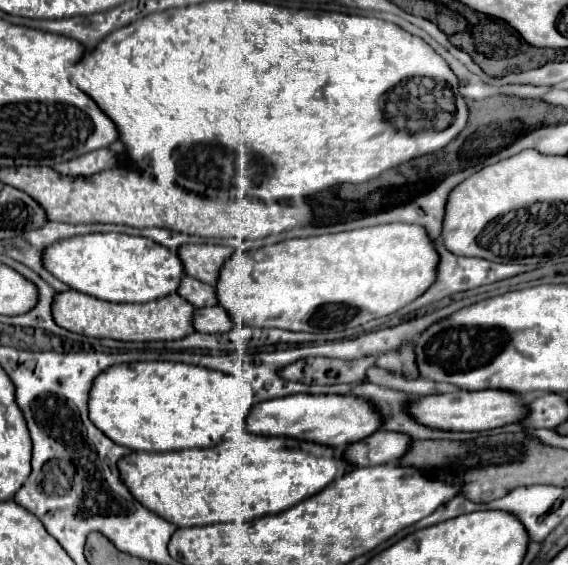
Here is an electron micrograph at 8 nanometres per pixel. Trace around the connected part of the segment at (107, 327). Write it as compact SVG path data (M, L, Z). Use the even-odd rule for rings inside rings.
M65 290L55 294L51 304L51 314L57 326L91 338L113 338L125 342L151 342L151 340L179 340L193 332L189 318L193 318L193 306L177 294L169 298L151 300L145 304L113 304L87 294L77 294L77 290Z

